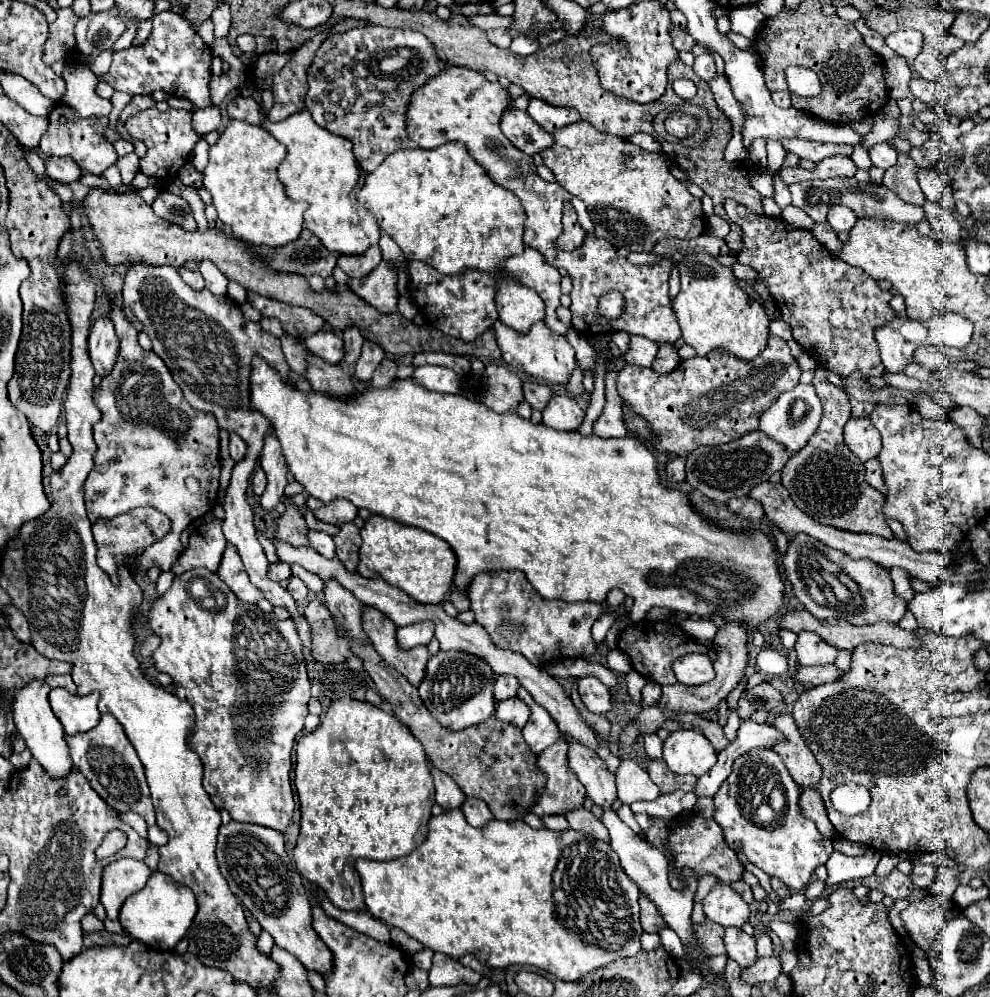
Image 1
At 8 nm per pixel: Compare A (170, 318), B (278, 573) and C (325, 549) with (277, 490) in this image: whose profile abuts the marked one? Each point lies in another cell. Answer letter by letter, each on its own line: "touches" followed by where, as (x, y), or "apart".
A: touches (263, 444)
B: apart
C: apart

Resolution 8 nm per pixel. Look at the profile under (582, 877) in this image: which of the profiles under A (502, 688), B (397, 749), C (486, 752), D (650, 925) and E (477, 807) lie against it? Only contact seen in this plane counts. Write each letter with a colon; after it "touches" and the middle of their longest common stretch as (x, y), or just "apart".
A: apart
B: touches (398, 857)
C: touches (507, 820)
D: touches (639, 913)
E: touches (470, 823)

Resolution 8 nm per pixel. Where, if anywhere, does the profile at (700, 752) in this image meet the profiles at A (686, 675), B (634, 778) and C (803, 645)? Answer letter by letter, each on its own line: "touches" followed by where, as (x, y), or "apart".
A: apart
B: apart
C: apart

